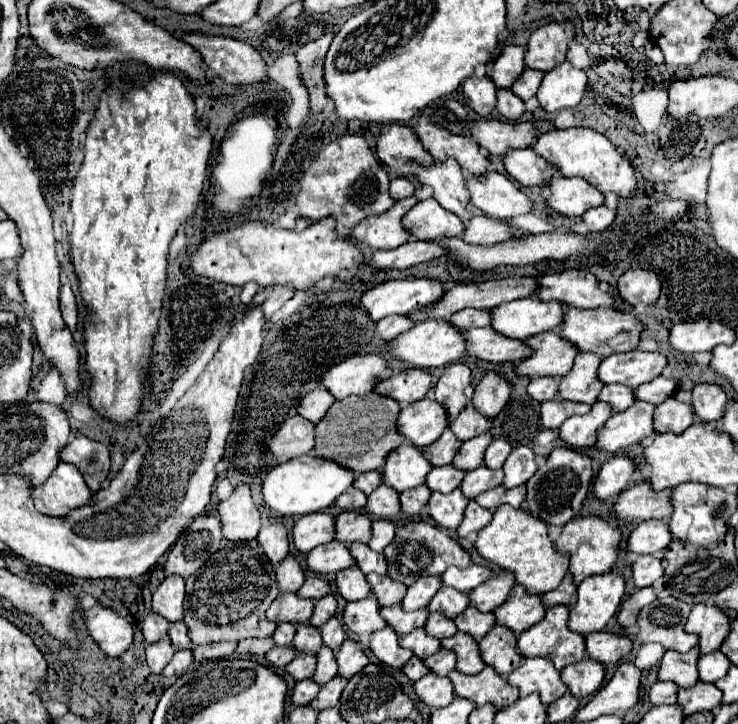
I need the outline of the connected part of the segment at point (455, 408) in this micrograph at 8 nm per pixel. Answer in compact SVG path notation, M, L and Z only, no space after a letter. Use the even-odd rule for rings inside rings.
M453 363L449 365L439 383L435 385L435 399L445 405L447 413L449 413L449 421L453 421L459 411L467 405L467 397L465 397L465 389L471 383L471 369L463 363Z

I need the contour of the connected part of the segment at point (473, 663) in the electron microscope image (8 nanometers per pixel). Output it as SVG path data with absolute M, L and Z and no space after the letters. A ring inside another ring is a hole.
M463 631L455 633L449 639L443 639L441 647L453 649L457 653L457 671L465 675L477 675L485 667L483 659L479 659L477 641L471 639L471 635L463 635Z

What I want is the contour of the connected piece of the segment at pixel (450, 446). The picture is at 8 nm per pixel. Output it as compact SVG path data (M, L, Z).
M447 429L447 431L443 431L443 435L435 443L431 443L431 447L425 447L423 453L437 467L439 465L449 465L455 457L455 451L459 451L461 445L463 443L459 439L455 439L455 433Z

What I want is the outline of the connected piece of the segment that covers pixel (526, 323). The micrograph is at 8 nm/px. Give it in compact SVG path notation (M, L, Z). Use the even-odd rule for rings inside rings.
M531 295L491 309L491 317L497 333L511 339L529 339L531 335L557 329L565 309L567 305L555 301L543 303Z

